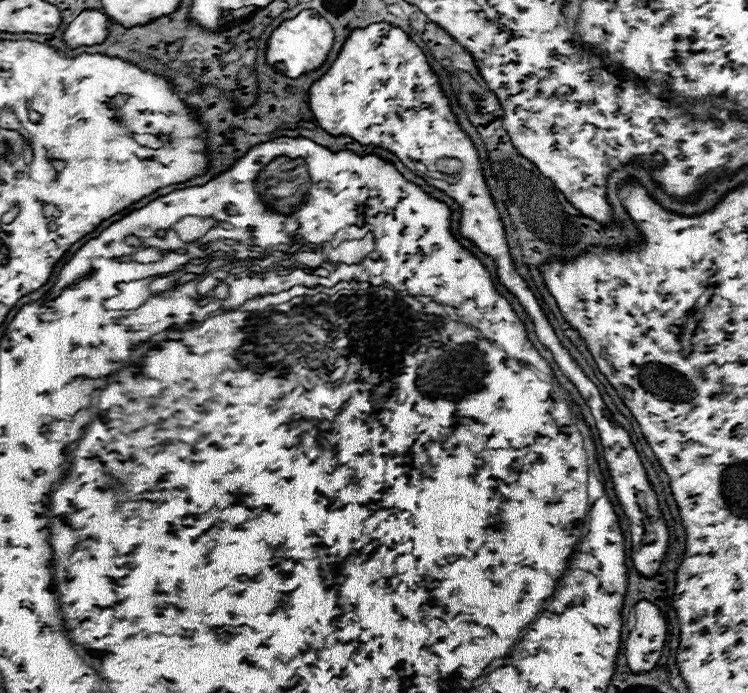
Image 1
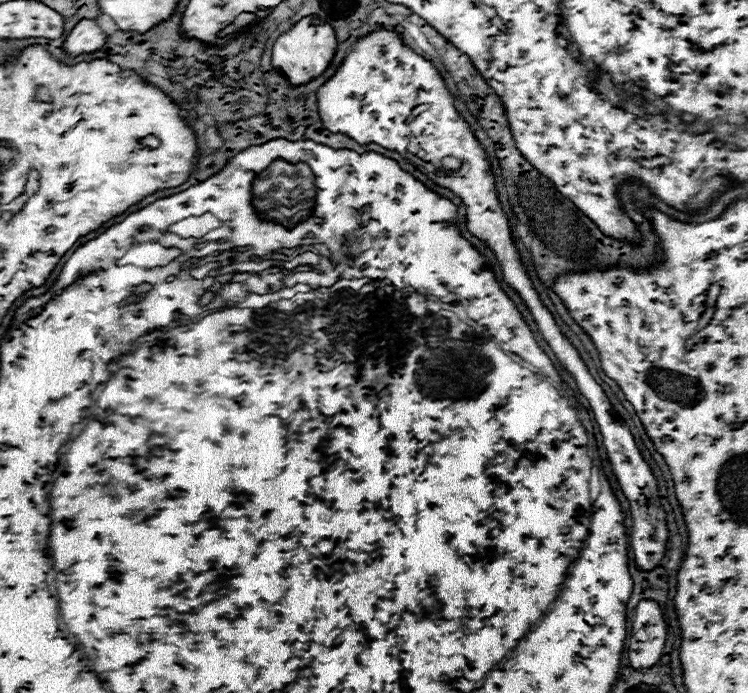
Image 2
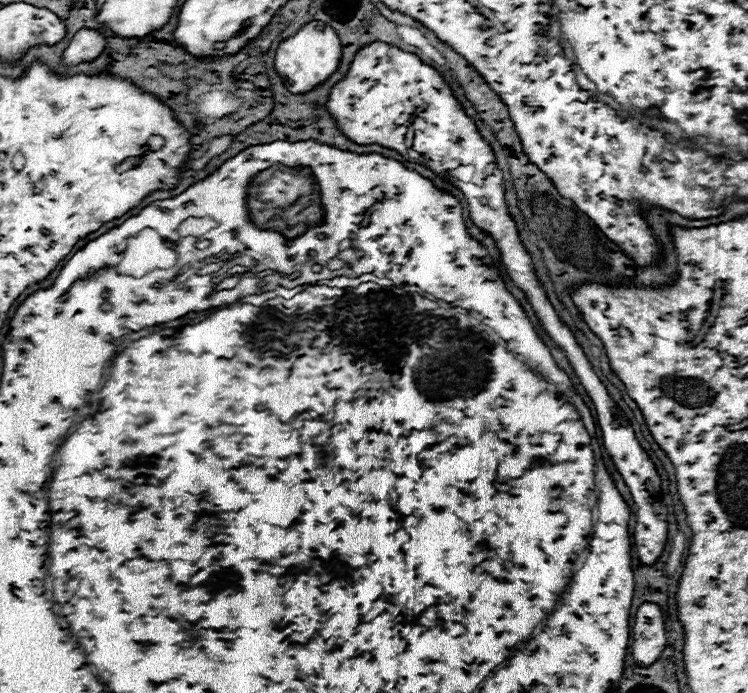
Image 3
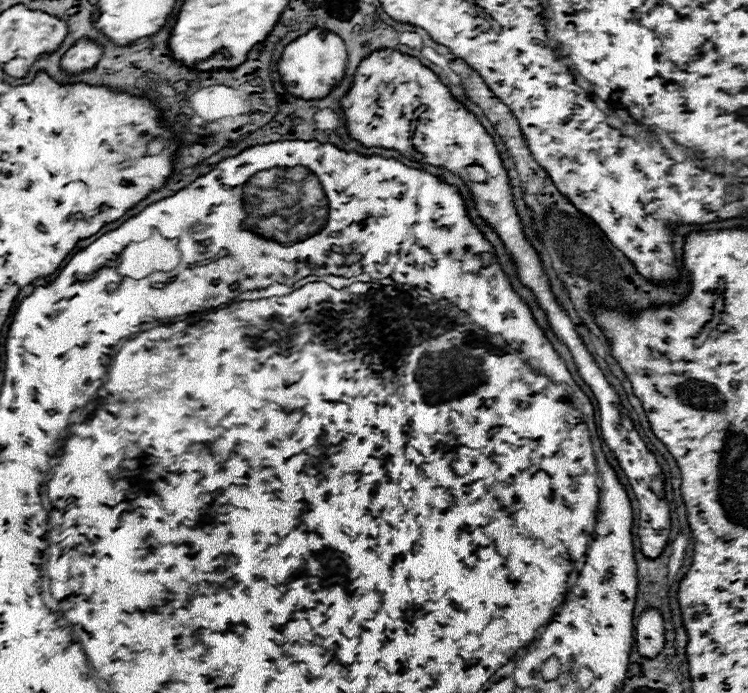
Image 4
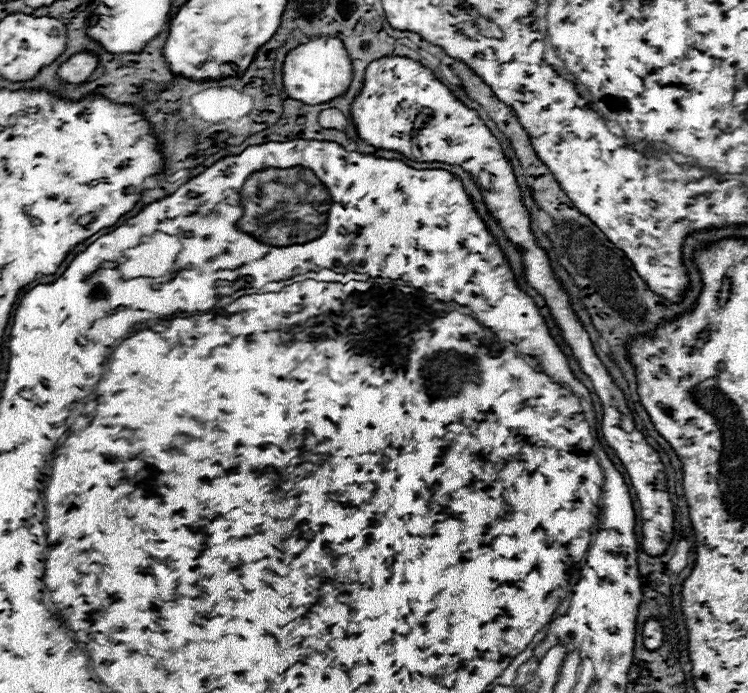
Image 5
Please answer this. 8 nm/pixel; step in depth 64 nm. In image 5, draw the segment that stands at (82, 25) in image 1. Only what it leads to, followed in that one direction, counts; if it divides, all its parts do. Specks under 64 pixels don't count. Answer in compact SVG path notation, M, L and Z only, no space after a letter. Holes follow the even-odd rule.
M78 52L70 56L58 70L58 78L64 82L74 82L80 84L90 78L94 68L98 66L98 56L94 52Z

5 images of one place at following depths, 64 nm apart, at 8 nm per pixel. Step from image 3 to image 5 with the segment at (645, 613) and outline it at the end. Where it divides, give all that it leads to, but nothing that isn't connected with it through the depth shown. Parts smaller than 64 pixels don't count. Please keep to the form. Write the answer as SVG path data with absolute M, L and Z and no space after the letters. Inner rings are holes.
M650 619L647 622L644 622L642 626L642 640L644 640L644 648L654 652L662 646L664 642L664 630L662 630L662 624L656 619Z

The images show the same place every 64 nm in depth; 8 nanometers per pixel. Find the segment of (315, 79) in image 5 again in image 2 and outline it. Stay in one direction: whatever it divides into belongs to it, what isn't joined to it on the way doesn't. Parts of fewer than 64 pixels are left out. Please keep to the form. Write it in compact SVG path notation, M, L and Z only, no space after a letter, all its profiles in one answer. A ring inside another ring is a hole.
M304 16L288 32L280 34L272 46L272 66L282 72L292 84L306 84L310 78L320 76L332 62L336 52L336 34L330 24L318 16Z

